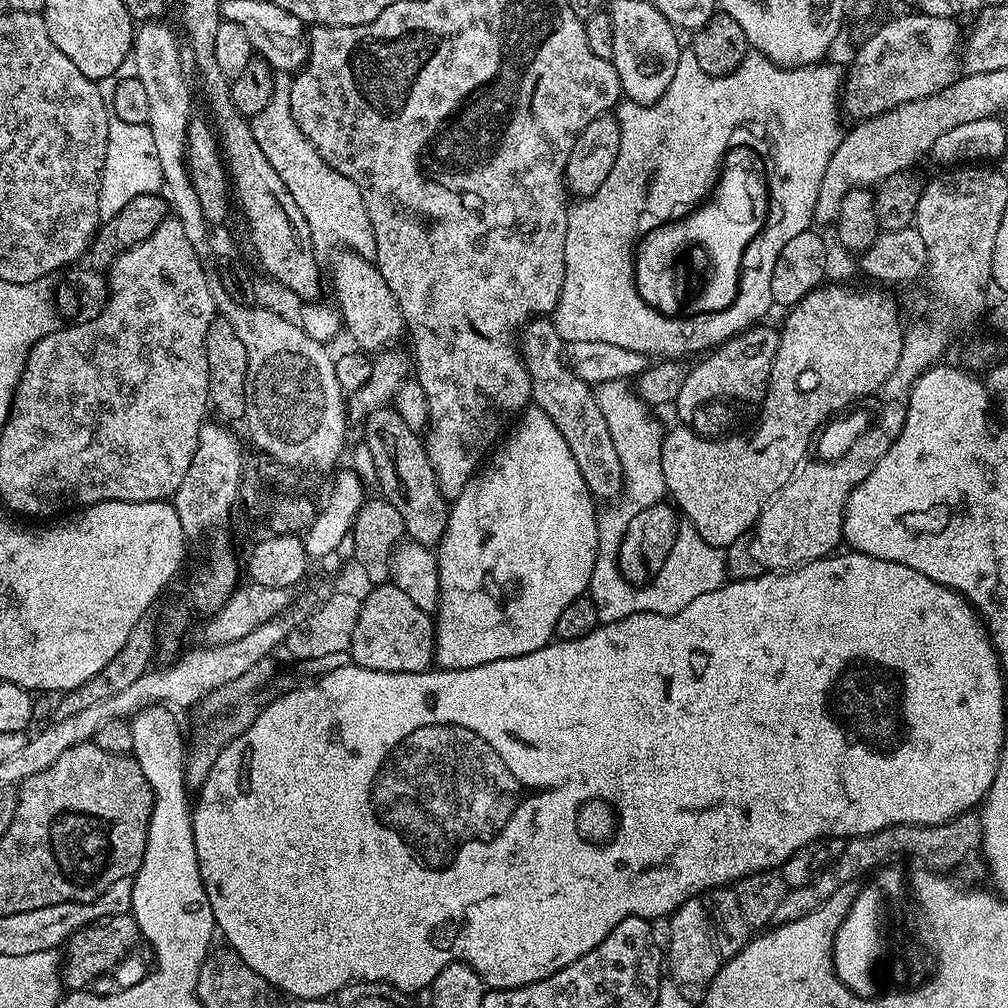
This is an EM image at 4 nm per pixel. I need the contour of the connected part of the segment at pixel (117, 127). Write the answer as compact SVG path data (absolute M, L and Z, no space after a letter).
M109 115L106 159L103 163L98 194L98 212L101 223L114 218L123 206L139 194L159 193L163 181L154 134L151 134L147 124L125 122L114 115Z

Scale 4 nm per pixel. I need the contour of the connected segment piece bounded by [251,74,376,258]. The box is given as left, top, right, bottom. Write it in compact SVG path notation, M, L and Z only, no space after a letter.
M277 75L275 82L276 89L272 91L270 102L266 102L265 108L257 116L251 117L254 139L262 154L266 154L270 166L274 166L278 178L286 182L286 190L290 190L294 202L298 202L298 210L302 210L310 226L313 246L320 254L336 248L357 252L365 258L375 257L374 230L370 226L370 214L366 210L366 202L362 202L358 186L330 167L322 154L318 154L310 138L302 134L298 122L294 122L294 114L290 110L292 76Z

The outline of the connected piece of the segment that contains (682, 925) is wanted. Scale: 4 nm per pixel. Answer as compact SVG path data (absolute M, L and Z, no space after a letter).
M703 899L688 900L671 913L668 924L668 948L666 944L666 968L670 978L682 990L682 995L693 1002L704 999L710 982L720 972L722 957L716 948L712 921Z

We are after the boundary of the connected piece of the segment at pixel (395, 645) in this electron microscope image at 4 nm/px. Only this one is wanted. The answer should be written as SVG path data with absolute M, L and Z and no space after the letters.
M391 582L375 585L372 593L360 602L354 638L350 638L351 663L357 668L383 672L426 672L433 667L436 654L436 626L433 617L424 612L398 586Z

